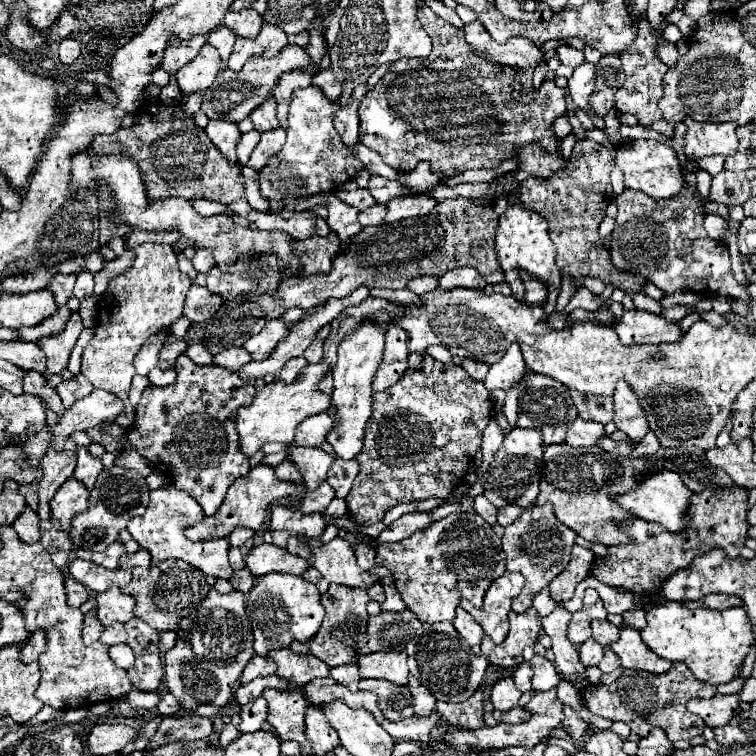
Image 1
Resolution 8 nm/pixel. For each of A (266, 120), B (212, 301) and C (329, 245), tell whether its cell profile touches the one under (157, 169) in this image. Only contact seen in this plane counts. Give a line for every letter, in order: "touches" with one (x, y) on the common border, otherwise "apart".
A: apart
B: apart
C: touches (306, 238)

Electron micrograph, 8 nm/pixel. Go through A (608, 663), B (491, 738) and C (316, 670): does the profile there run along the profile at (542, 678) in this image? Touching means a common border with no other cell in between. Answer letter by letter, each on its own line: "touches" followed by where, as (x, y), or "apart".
A: apart
B: touches (544, 691)
C: apart

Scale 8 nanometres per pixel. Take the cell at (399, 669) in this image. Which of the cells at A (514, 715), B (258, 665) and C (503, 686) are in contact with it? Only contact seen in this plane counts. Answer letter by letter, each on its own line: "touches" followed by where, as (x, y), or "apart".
A: apart
B: apart
C: apart

